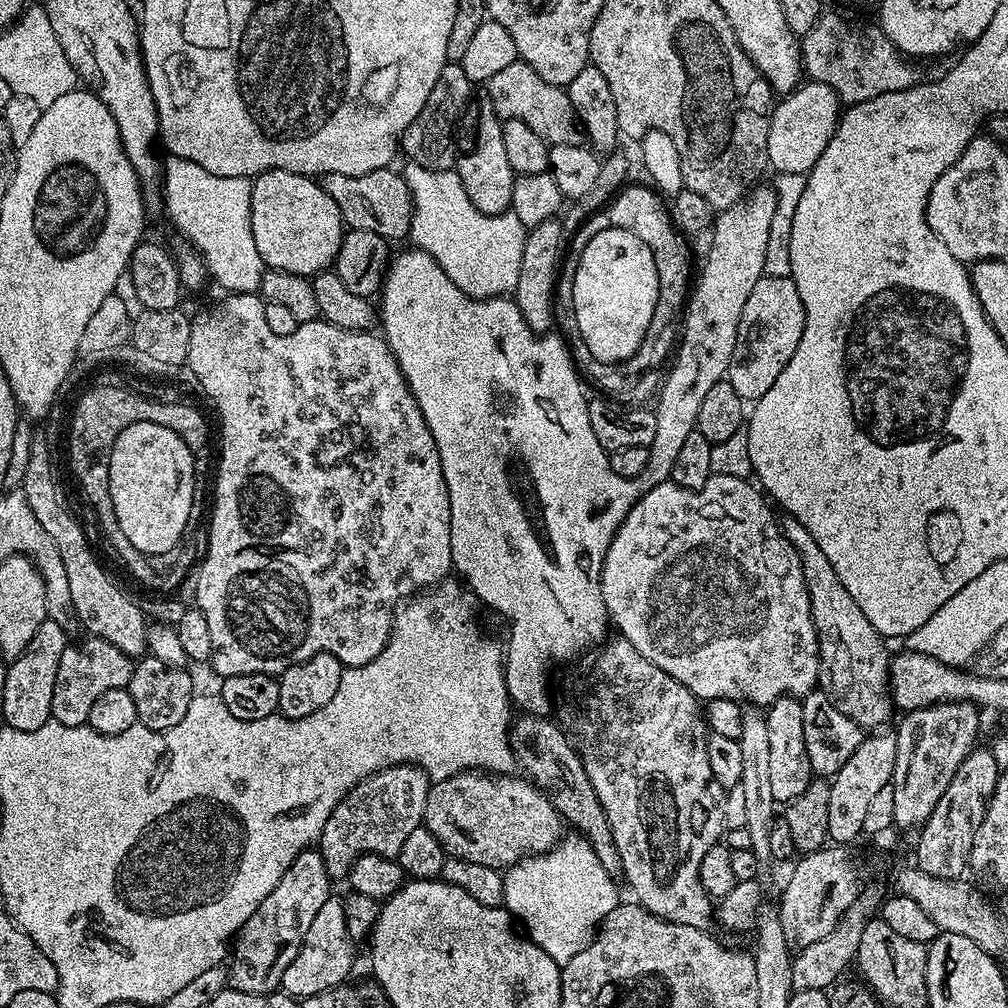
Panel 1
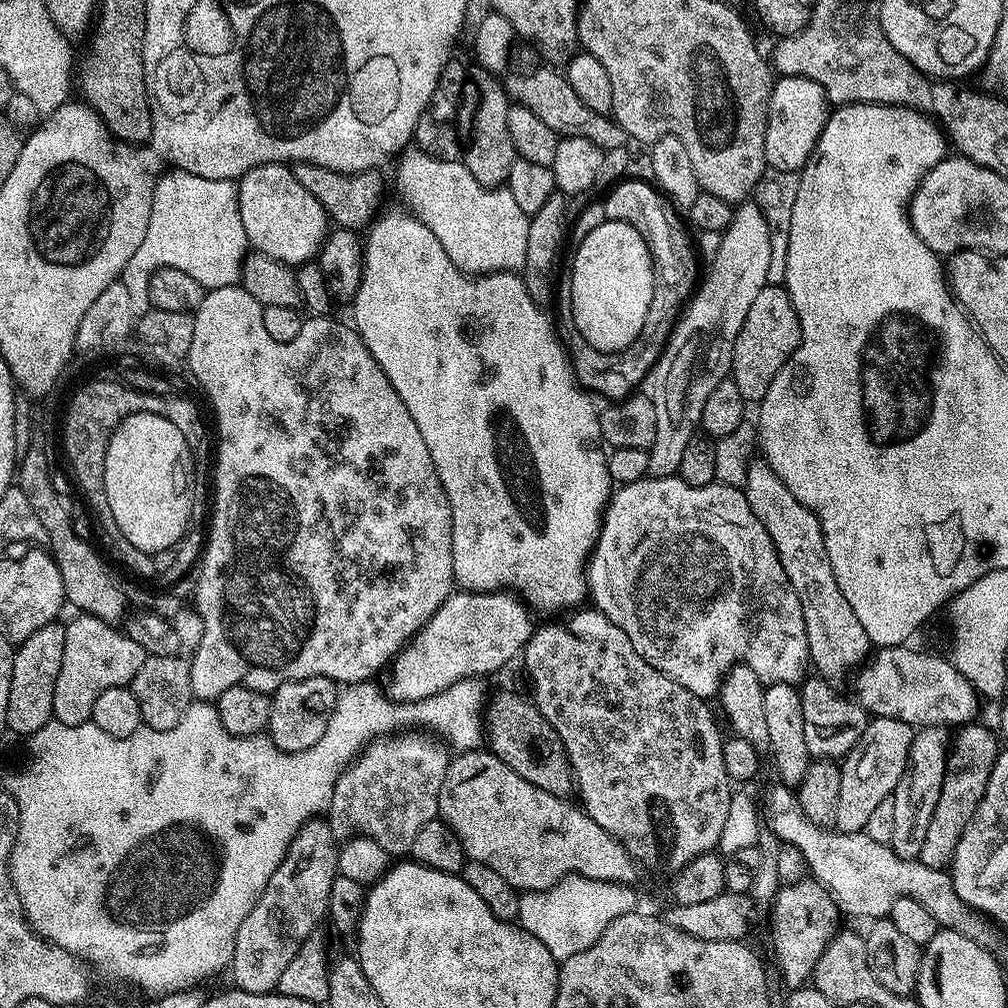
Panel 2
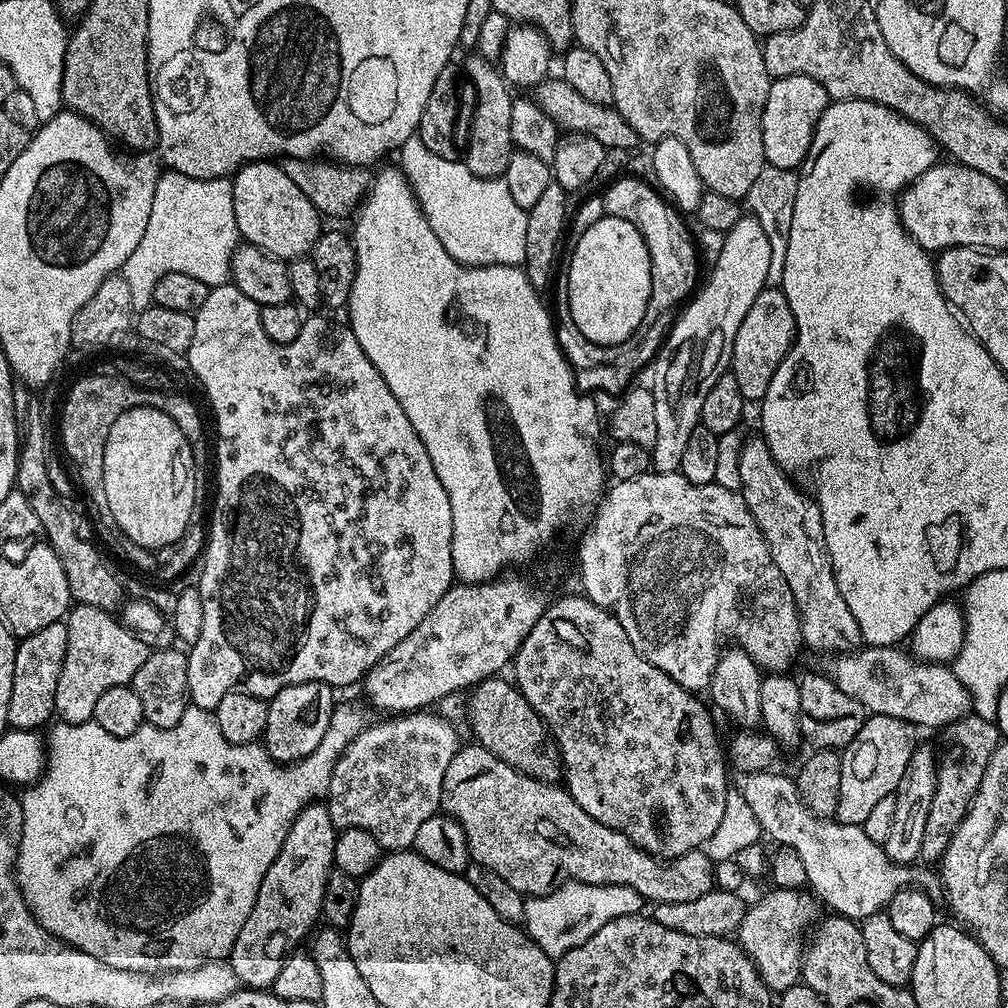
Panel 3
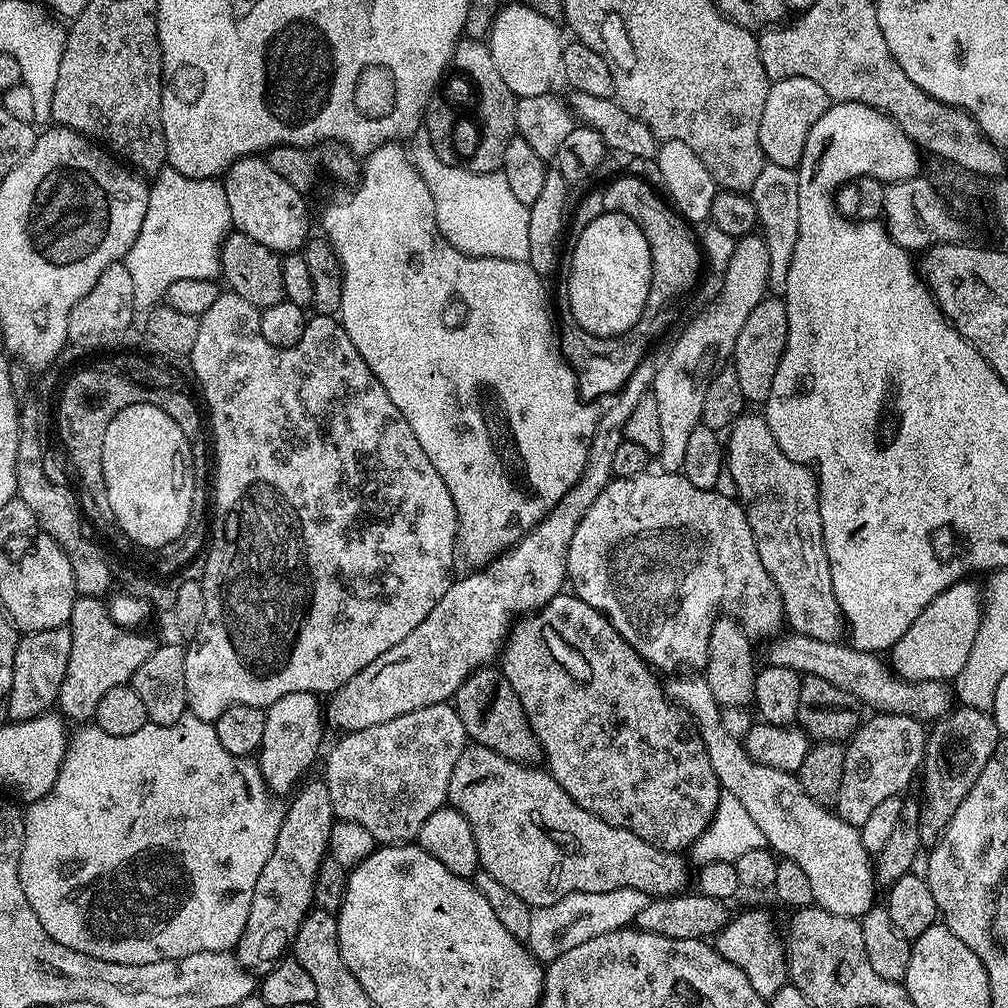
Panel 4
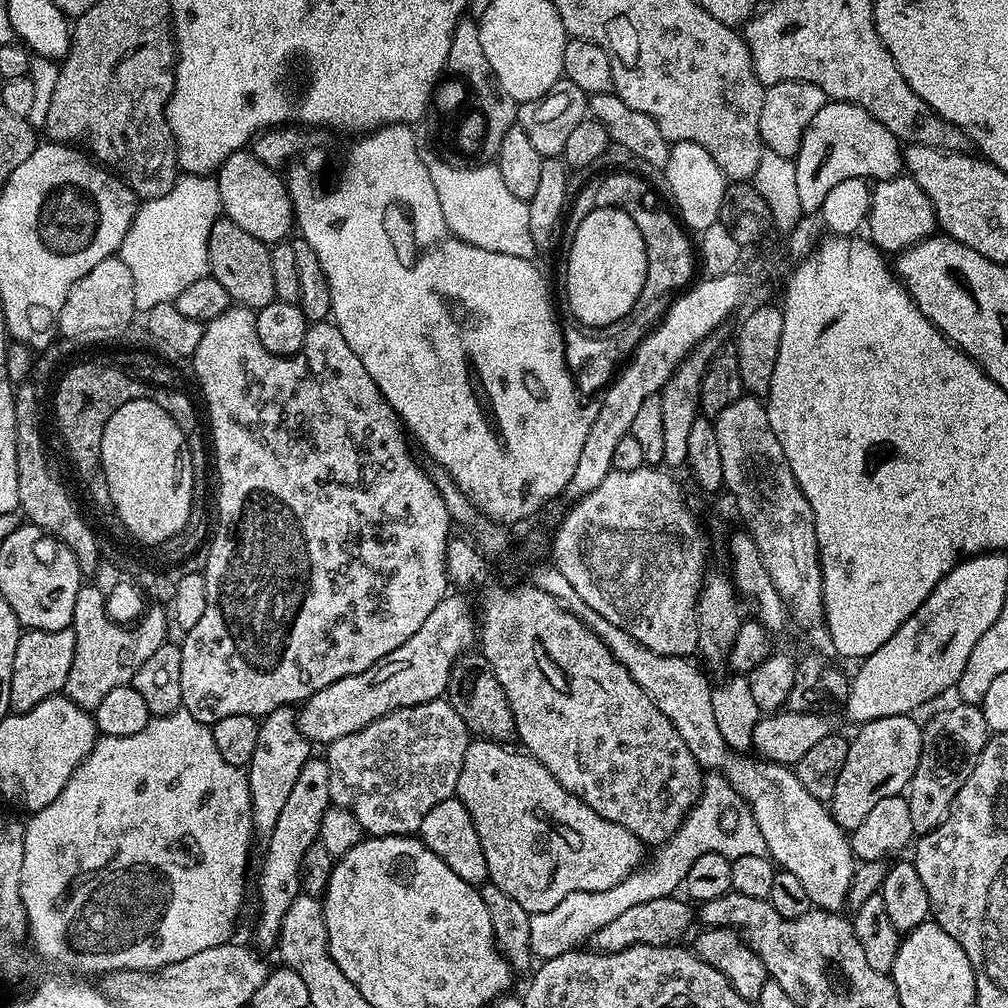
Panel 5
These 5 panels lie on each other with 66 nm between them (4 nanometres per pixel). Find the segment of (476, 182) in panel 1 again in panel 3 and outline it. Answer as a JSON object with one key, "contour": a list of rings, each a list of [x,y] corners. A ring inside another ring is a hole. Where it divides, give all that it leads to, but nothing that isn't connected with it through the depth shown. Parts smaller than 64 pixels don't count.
{"contour":[[[473,54],[462,63],[462,72],[472,83],[476,91],[476,109],[472,112],[472,125],[468,128],[468,153],[463,153],[463,167],[478,178],[495,180],[503,177],[506,166],[510,166],[510,158],[514,151],[514,145],[510,138],[510,106],[514,99],[513,89],[504,79],[501,69],[493,61],[486,57]]]}

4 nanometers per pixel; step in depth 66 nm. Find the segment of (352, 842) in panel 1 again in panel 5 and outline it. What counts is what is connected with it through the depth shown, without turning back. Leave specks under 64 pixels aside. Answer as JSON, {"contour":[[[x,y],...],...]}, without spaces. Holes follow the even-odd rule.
{"contour":[[[447,699],[394,710],[370,722],[370,726],[362,726],[362,730],[354,730],[354,734],[346,734],[346,738],[338,738],[338,742],[327,745],[332,804],[350,810],[368,836],[411,836],[419,833],[422,818],[426,818],[438,802],[453,799],[468,743],[470,731]]]}

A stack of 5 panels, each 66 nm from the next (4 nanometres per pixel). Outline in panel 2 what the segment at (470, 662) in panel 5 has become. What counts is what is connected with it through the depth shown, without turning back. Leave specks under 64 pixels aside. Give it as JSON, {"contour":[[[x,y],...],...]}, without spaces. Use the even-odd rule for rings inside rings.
{"contour":[[[510,692],[500,695],[493,703],[489,703],[486,710],[486,738],[490,744],[490,751],[518,778],[526,778],[538,790],[546,790],[546,794],[554,794],[558,798],[567,801],[572,792],[577,791],[576,776],[570,766],[570,758],[566,754],[566,746],[562,746],[562,738],[559,738],[558,732],[554,730],[550,722],[547,722],[545,716],[538,711],[533,701],[524,700],[522,697]]]}

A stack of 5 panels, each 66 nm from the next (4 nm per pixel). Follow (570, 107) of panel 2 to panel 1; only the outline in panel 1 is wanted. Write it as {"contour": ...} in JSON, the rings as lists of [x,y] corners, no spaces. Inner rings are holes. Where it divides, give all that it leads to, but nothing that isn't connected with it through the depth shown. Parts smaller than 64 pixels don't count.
{"contour":[[[517,58],[512,65],[503,67],[488,80],[486,89],[486,98],[494,106],[501,121],[526,122],[526,126],[530,126],[530,130],[534,130],[534,134],[538,134],[538,138],[542,138],[550,146],[581,143],[580,121],[576,119],[576,111],[567,91],[561,85],[538,78],[536,71],[523,60]]]}

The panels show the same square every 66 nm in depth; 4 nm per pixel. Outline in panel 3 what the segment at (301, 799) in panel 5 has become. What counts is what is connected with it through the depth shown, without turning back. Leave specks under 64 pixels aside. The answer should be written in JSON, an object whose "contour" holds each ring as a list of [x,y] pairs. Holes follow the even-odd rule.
{"contour":[[[327,803],[308,804],[298,814],[298,818],[294,818],[286,834],[286,842],[282,842],[282,850],[278,850],[278,858],[274,858],[270,870],[266,870],[266,878],[262,878],[254,910],[250,910],[250,918],[246,918],[242,930],[238,930],[238,938],[234,938],[232,952],[226,958],[226,963],[232,967],[237,981],[244,988],[271,989],[274,978],[278,978],[278,970],[282,970],[285,960],[303,945],[300,943],[303,942],[304,935],[306,940],[309,933],[317,927],[316,919],[321,919],[324,910],[326,882],[329,874],[334,871],[334,846],[337,835],[338,830],[330,818]]]}

